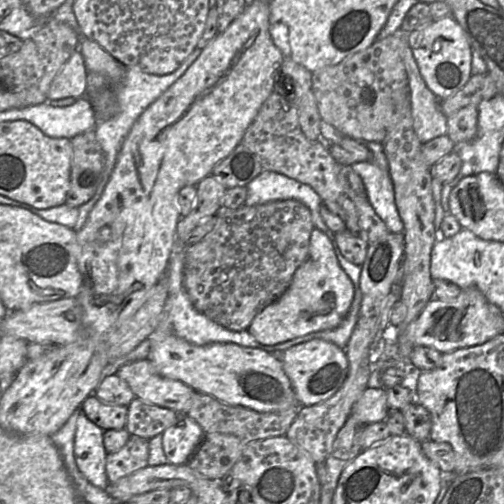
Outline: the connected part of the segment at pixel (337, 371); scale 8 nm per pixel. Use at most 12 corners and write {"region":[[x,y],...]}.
{"region":[[322,339],[283,351],[300,406],[332,397],[349,369],[344,349]]}

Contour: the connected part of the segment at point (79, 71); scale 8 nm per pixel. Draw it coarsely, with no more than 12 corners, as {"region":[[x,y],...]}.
{"region":[[80,50],[57,73],[48,101],[75,100],[87,93],[87,70]]}

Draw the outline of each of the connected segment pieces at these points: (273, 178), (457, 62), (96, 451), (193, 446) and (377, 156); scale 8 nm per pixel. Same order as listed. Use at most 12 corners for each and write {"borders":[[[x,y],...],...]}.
{"borders":[[[262,170],[245,187],[245,206],[280,200],[309,208],[314,228],[334,237],[310,186]],[[451,14],[409,32],[440,100],[472,75],[471,44]],[[79,414],[74,437],[78,470],[108,486],[104,430]],[[187,416],[162,433],[168,464],[185,465],[204,438]],[[382,143],[350,166],[388,230],[403,233]]]}

